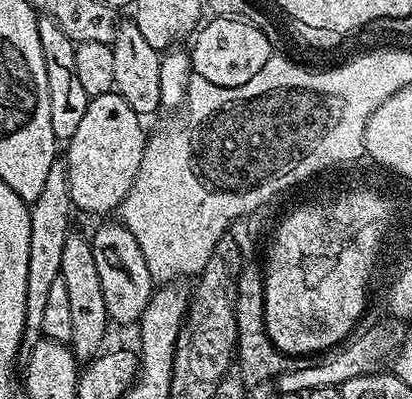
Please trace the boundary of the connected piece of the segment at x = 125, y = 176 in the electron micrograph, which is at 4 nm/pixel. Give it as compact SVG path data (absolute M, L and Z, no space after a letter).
M118 93L96 95L88 98L85 118L81 120L73 137L66 140L67 159L65 166L69 173L69 197L76 208L88 211L91 215L103 215L106 211L114 212L123 204L123 198L129 193L133 181L137 177L137 169L141 169L141 157L145 153L148 132L143 131L144 120L133 109L129 109L129 101L125 101Z

